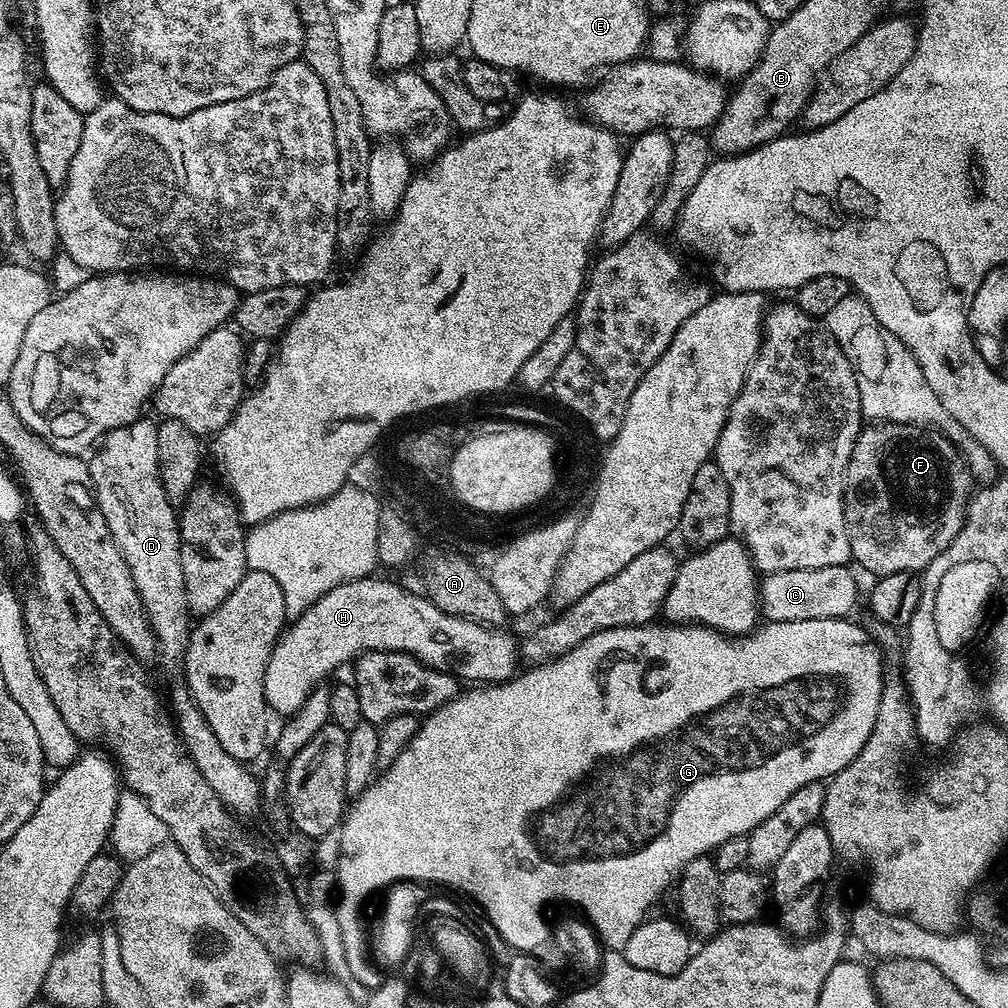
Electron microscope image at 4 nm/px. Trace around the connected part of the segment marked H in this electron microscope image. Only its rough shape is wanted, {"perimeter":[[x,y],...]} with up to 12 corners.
{"perimeter":[[347,580],[283,630],[265,698],[287,718],[363,652],[461,681],[517,675],[518,640]]}

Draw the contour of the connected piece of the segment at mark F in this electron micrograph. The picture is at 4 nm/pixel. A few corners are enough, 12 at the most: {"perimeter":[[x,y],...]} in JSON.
{"perimeter":[[861,427],[844,483],[852,560],[919,573],[972,476],[947,437]]}

